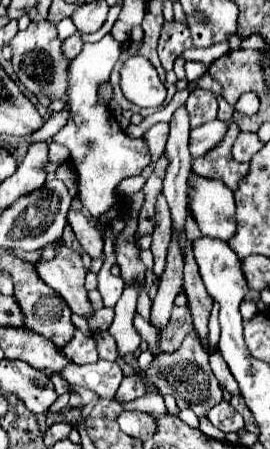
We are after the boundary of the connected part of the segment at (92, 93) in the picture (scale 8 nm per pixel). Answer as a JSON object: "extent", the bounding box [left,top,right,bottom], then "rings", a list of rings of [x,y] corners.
{"extent":[53,36,151,218],"rings":[[[103,36],[99,42],[95,44],[83,44],[83,50],[79,52],[79,56],[73,60],[73,64],[69,66],[69,120],[67,124],[53,136],[53,142],[59,142],[63,146],[67,146],[71,150],[71,160],[77,172],[77,186],[79,186],[79,200],[83,202],[83,206],[89,210],[89,214],[93,218],[99,218],[103,214],[107,214],[113,208],[121,206],[121,196],[119,196],[119,182],[129,178],[129,176],[137,176],[141,174],[149,164],[151,164],[151,154],[149,148],[145,144],[145,140],[131,140],[117,124],[115,118],[111,118],[111,113],[105,100],[99,98],[99,88],[101,84],[105,84],[109,80],[109,74],[117,62],[121,54],[121,44],[111,36]]]}

